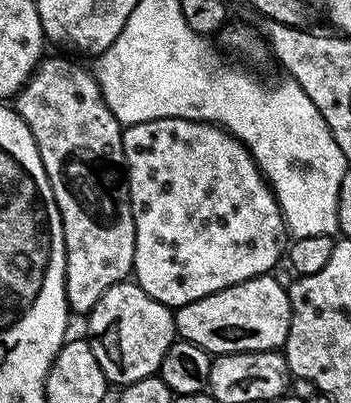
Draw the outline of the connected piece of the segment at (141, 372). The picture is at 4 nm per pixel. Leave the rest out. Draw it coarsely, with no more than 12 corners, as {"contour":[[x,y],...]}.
{"contour":[[134,282],[86,320],[115,386],[156,375],[177,338],[172,309]]}

